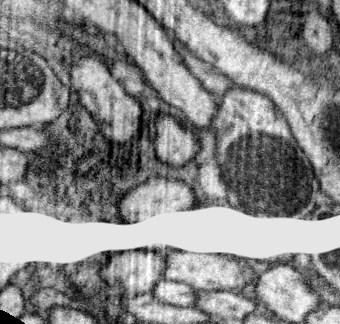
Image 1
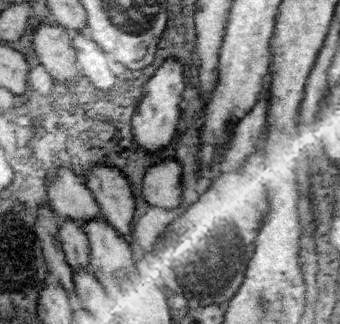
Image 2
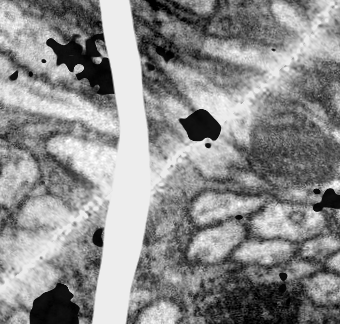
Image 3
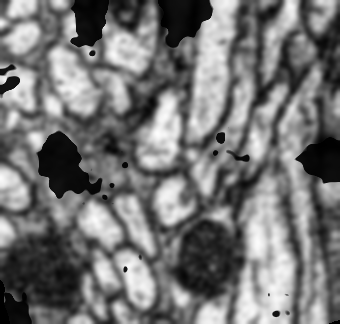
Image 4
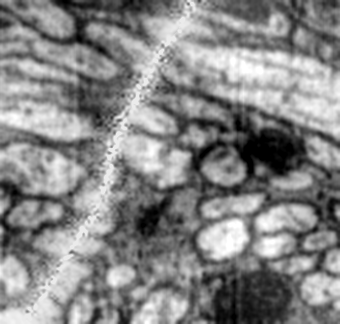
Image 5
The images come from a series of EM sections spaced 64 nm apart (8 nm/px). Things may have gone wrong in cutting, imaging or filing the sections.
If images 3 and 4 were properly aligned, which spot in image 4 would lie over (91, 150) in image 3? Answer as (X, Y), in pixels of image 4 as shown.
(174, 106)

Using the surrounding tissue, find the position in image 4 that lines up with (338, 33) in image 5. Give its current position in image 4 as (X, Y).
(333, 285)

